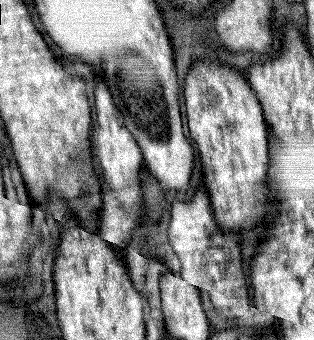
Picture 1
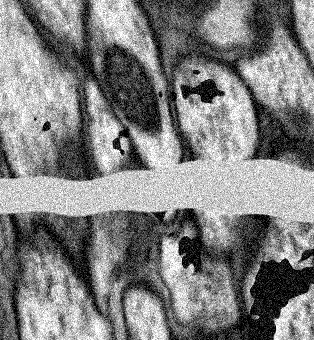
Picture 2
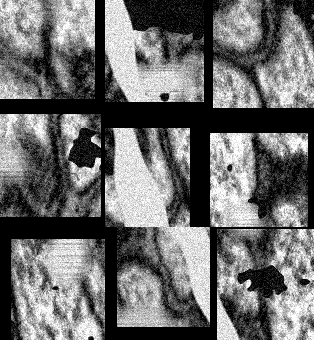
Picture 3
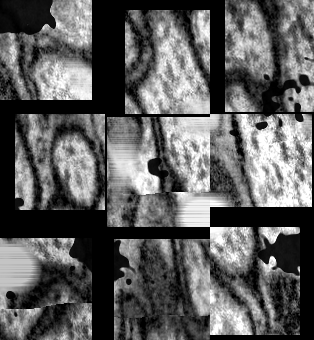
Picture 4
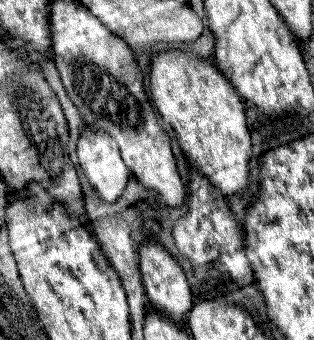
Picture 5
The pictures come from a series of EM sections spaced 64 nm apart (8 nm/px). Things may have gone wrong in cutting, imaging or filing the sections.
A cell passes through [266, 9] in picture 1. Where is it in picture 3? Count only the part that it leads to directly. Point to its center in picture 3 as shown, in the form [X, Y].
[240, 26]

